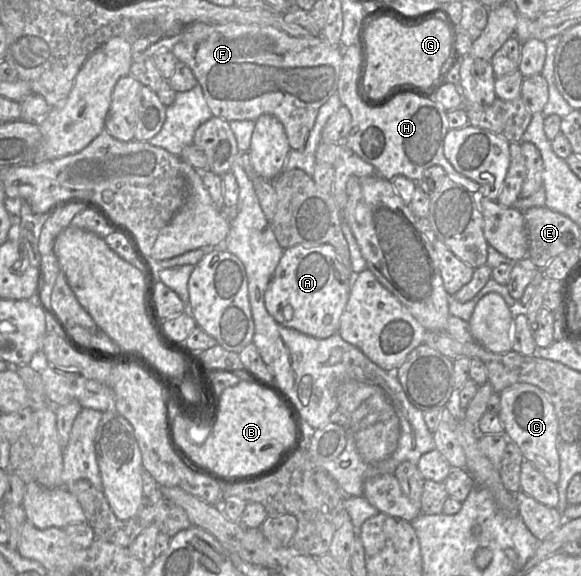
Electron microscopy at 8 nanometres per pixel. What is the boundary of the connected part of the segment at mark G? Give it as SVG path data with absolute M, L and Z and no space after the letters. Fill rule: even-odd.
M390 17L376 19L365 34L365 87L374 90L371 92L373 97L387 98L407 84L426 87L439 82L453 62L456 40L455 27L437 19L415 26Z

